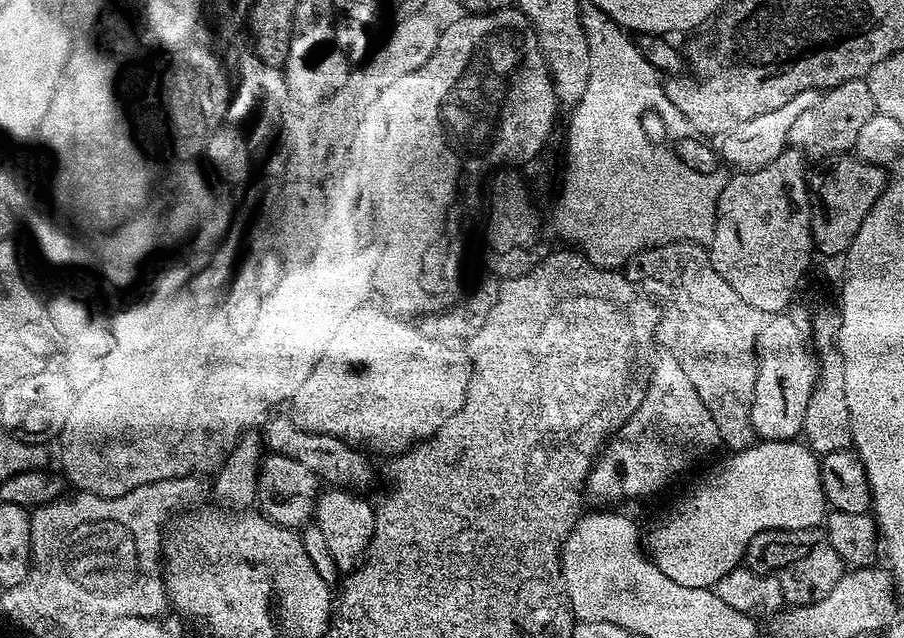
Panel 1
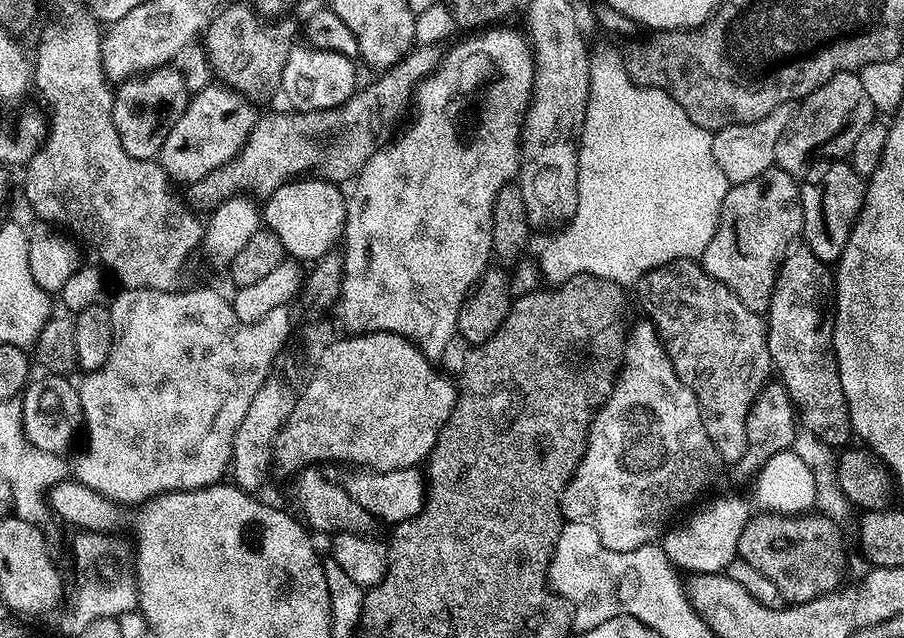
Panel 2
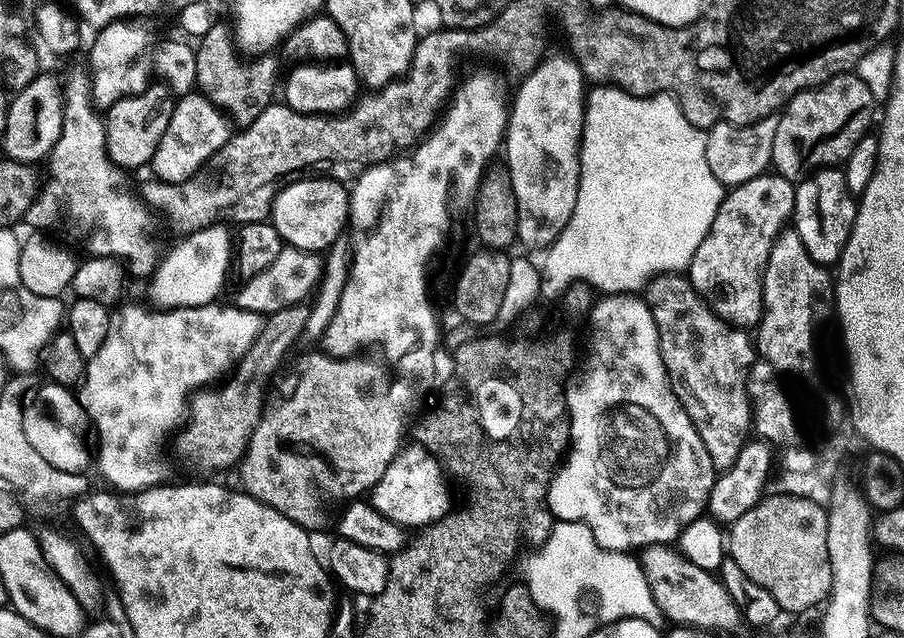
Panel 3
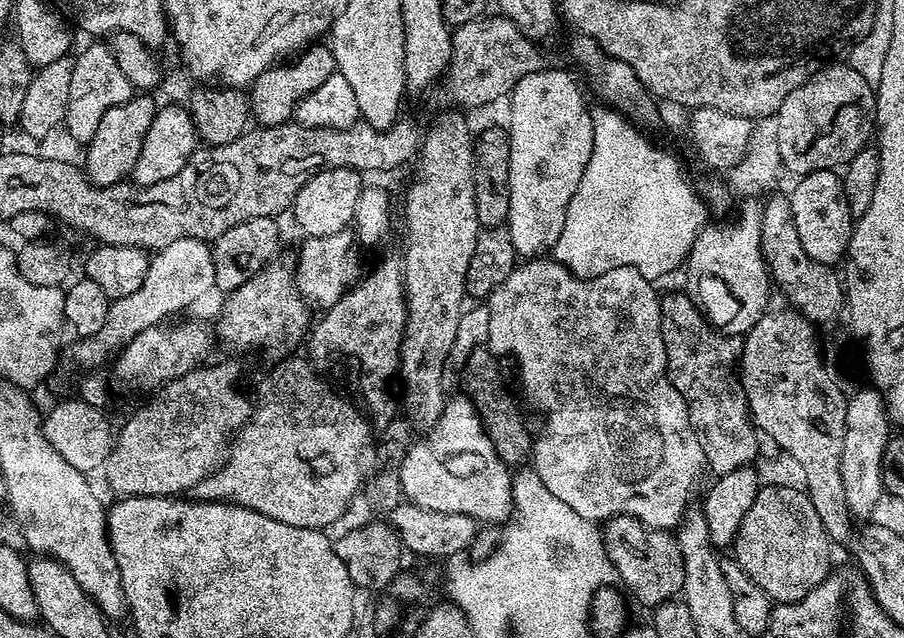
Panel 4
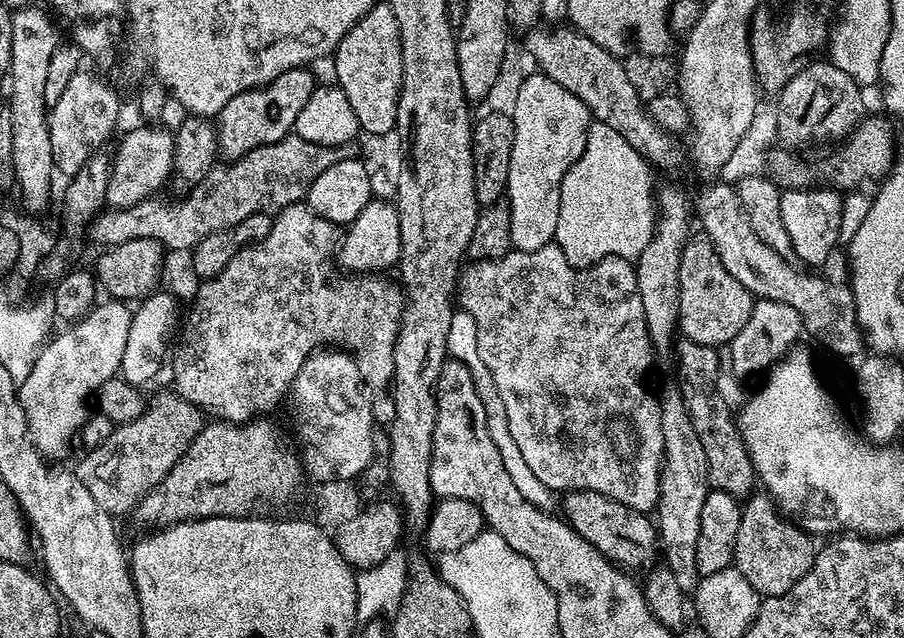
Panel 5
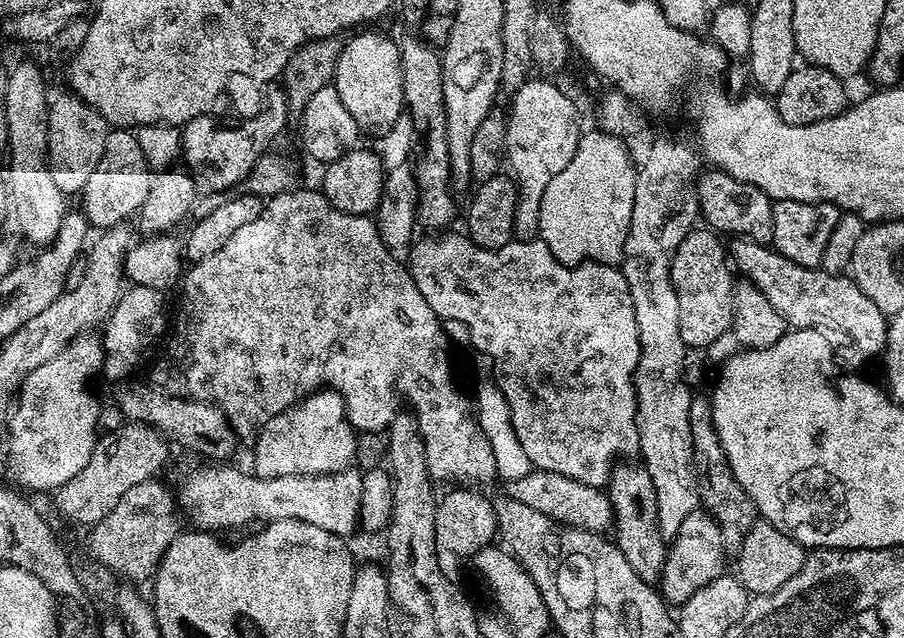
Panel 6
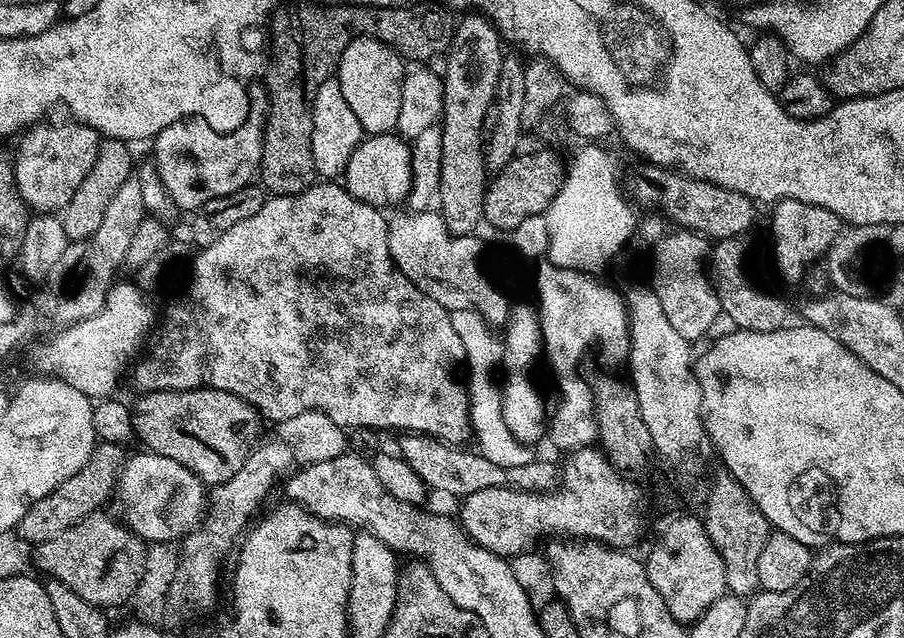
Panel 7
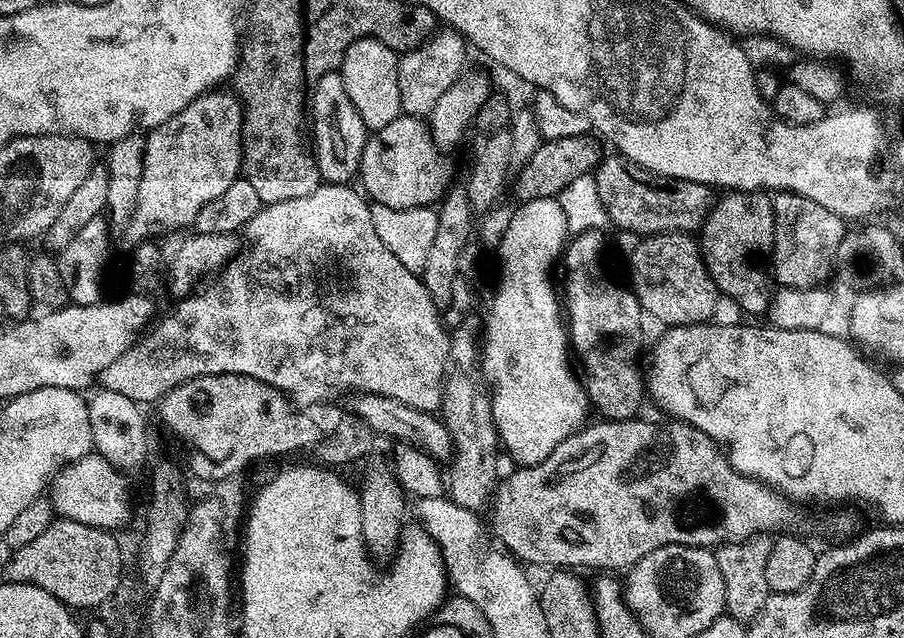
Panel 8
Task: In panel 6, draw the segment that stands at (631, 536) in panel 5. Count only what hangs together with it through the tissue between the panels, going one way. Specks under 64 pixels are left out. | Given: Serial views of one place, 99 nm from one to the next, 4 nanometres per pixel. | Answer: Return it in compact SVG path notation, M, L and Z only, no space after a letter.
M534 470L517 480L508 480L506 486L507 495L511 499L526 502L526 506L538 510L538 514L546 514L560 524L601 534L607 533L613 527L614 515L607 491L586 486L586 482L578 482L574 478L566 478L566 474Z

